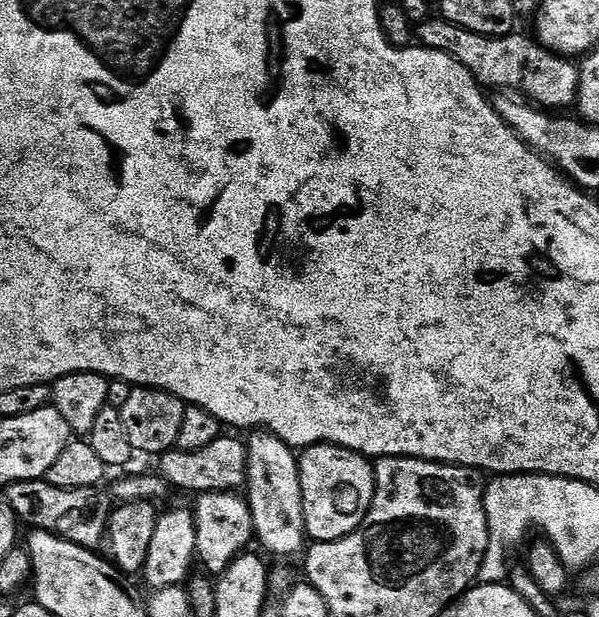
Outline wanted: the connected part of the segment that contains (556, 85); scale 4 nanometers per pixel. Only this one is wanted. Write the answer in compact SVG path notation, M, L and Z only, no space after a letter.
M443 18L425 20L416 28L416 40L421 47L440 50L456 58L483 89L502 88L498 90L517 94L542 110L566 110L569 104L571 107L578 99L579 65L573 59L546 51L537 39L518 35L481 36Z

